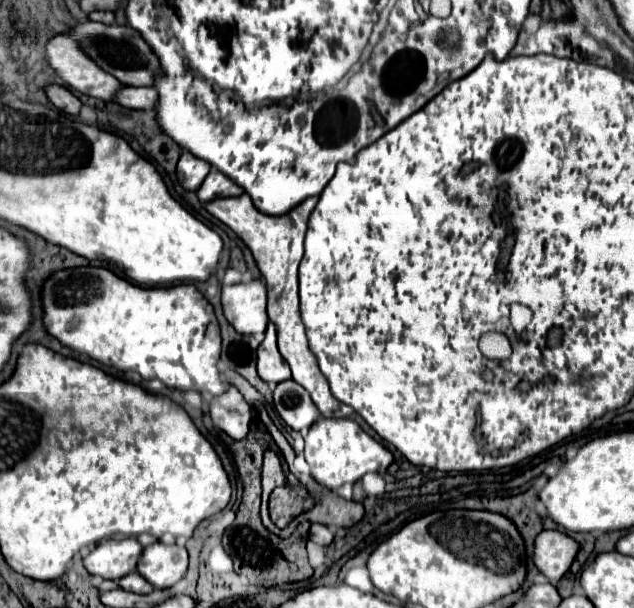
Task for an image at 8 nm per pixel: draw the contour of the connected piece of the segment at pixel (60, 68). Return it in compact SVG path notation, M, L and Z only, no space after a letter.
M55 35L45 43L45 61L67 85L89 97L109 101L115 91L123 87L111 73L105 73L93 63L67 35Z

